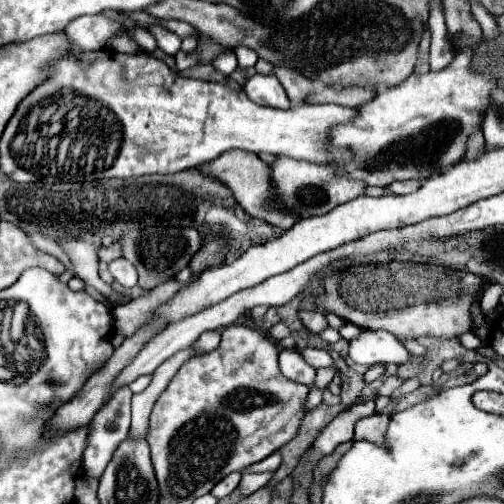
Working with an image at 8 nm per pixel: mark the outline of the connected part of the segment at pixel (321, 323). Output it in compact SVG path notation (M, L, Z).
M300 311L300 321L308 327L308 331L312 333L320 333L322 329L326 329L326 319L322 313L318 311Z

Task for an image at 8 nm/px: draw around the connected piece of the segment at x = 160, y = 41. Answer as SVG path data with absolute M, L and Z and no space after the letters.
M152 23L152 25L146 25L146 29L154 35L158 49L162 49L164 53L168 53L168 55L176 55L176 53L180 51L180 43L182 43L182 39L180 39L176 33L168 31L164 25L160 25L160 23Z

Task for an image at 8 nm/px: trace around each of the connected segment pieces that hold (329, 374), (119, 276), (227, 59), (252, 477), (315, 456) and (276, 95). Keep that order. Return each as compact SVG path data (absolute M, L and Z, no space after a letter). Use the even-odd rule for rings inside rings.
M336 367L318 369L315 386L320 389L325 389L328 386L328 383L333 380L335 375L340 375L341 379L346 381L345 375L343 375Z
M116 259L116 261L112 261L110 265L110 275L114 277L114 281L118 281L122 287L134 287L136 283L138 283L138 273L136 273L136 269L134 269L134 265L132 263L128 263L126 259Z
M226 49L224 53L220 53L214 61L212 61L212 65L218 69L218 71L222 71L224 75L230 75L236 67L238 67L238 61L236 61L236 55L234 55L234 51L230 51L230 49Z
M266 471L266 473L242 473L242 479L240 479L240 485L238 485L238 491L242 497L248 497L252 495L254 491L262 489L268 485L268 481L272 479L272 471Z
M364 401L358 405L352 405L350 409L342 411L340 415L336 415L316 437L314 441L314 449L310 455L310 463L308 467L314 469L314 465L324 457L330 455L336 445L344 443L344 441L352 441L354 437L354 423L362 417L374 415L374 401Z
M252 75L246 85L244 85L244 93L248 95L250 101L258 103L258 105L266 105L266 107L274 107L274 109L288 109L290 101L288 95L284 93L284 87L280 85L280 81L276 79L276 75Z

